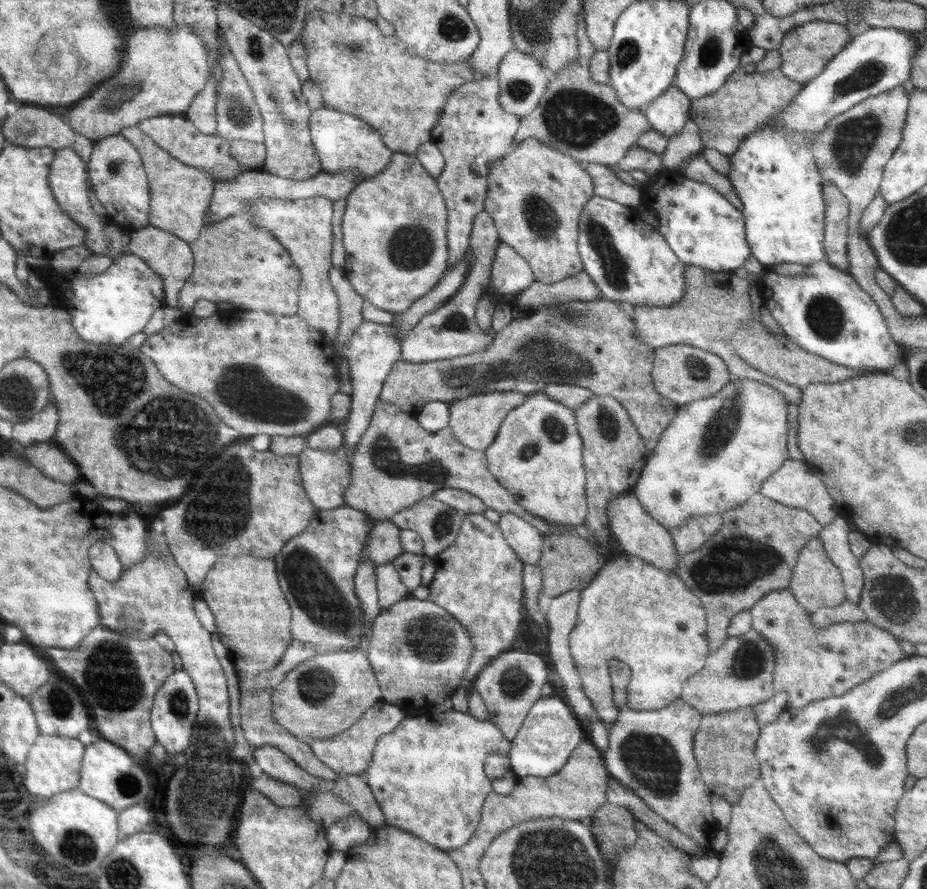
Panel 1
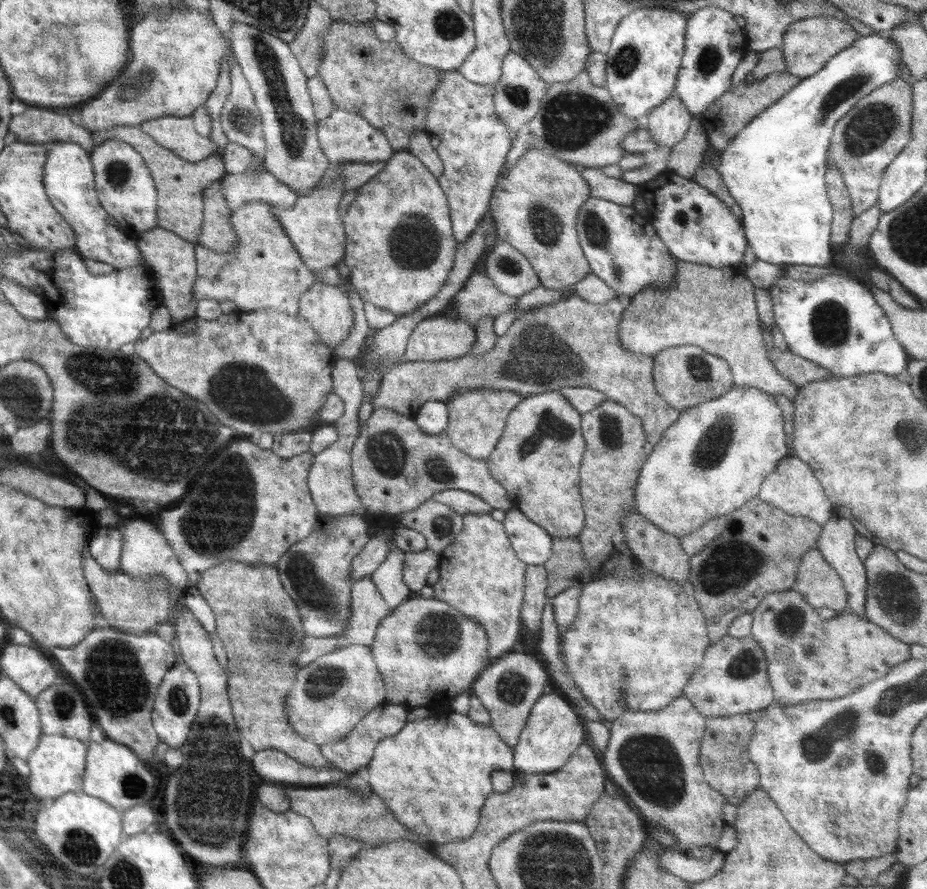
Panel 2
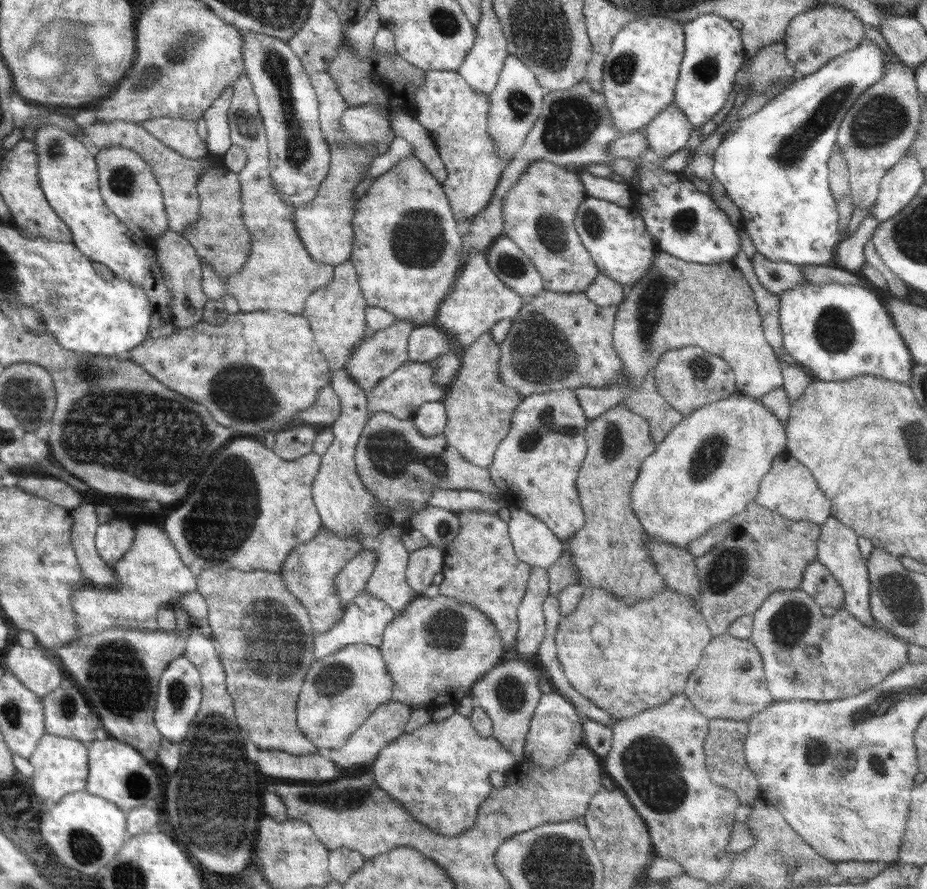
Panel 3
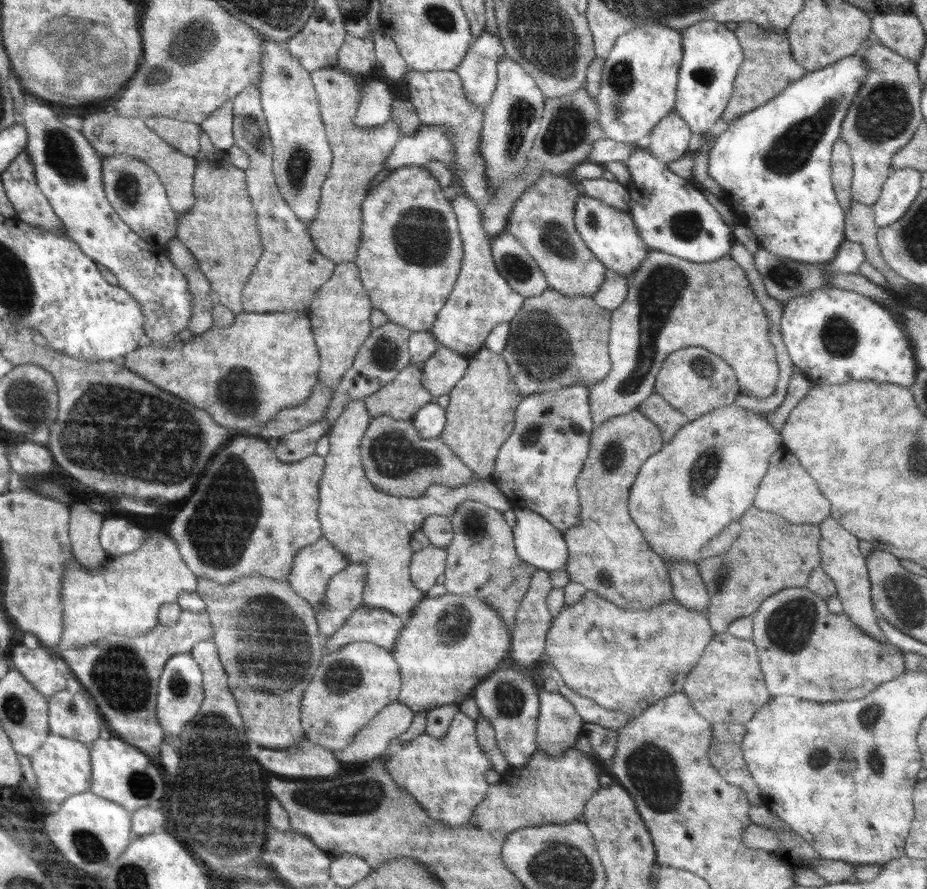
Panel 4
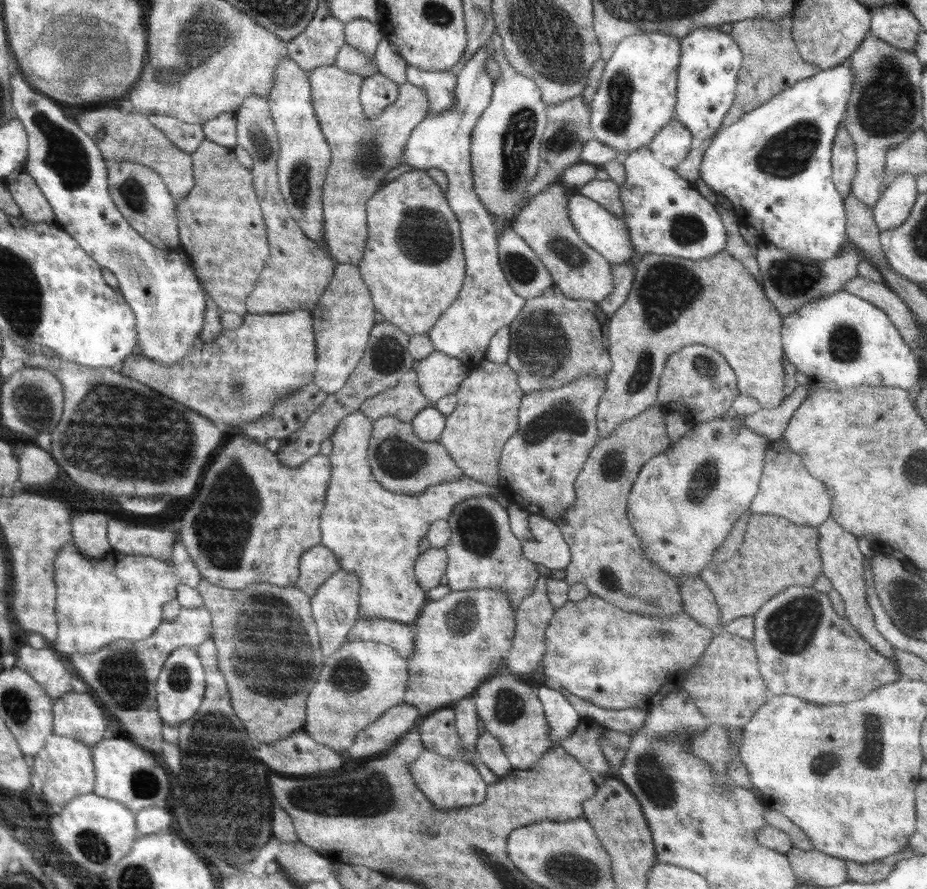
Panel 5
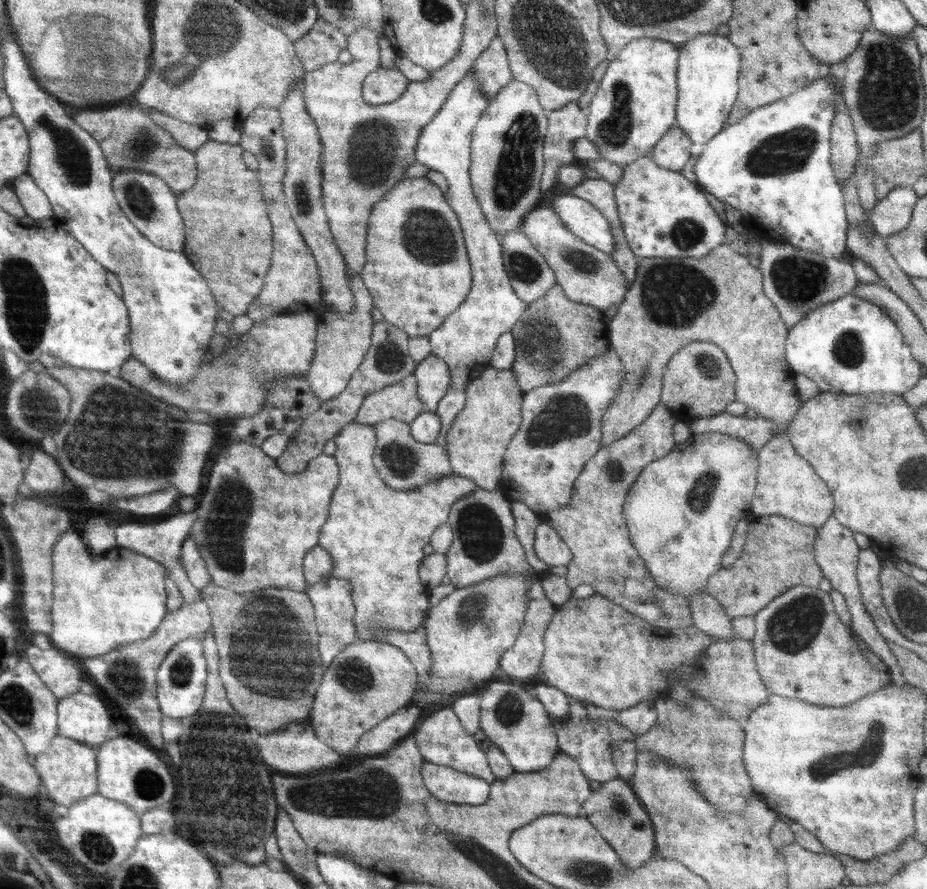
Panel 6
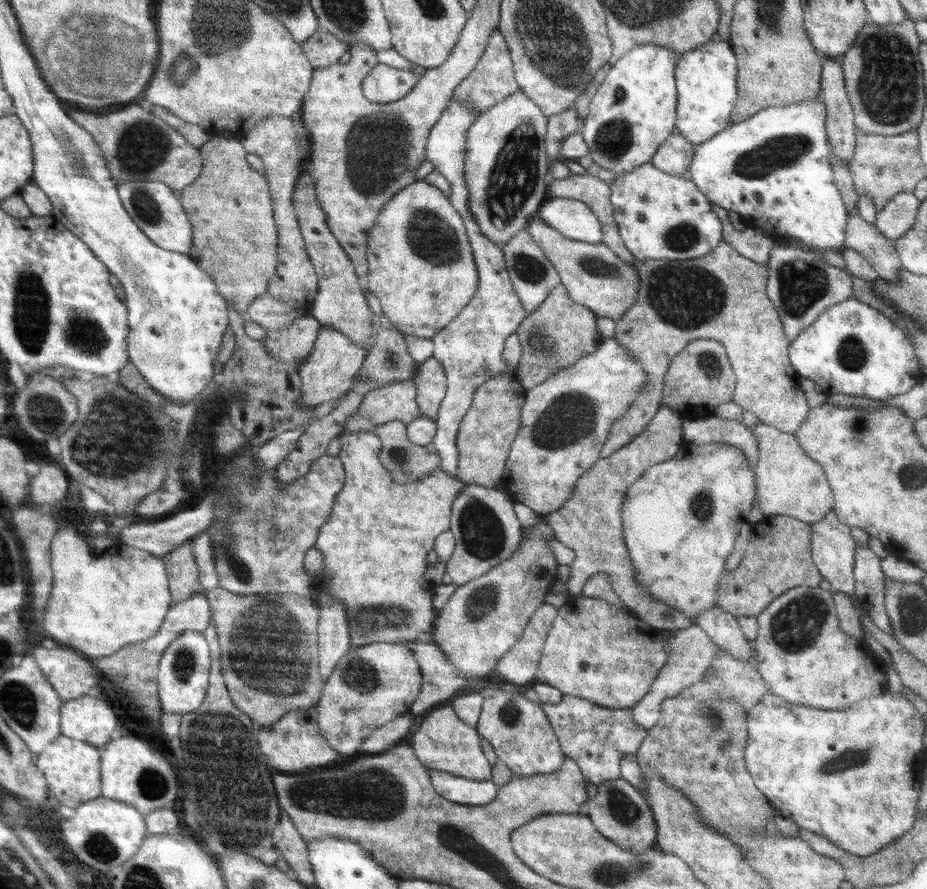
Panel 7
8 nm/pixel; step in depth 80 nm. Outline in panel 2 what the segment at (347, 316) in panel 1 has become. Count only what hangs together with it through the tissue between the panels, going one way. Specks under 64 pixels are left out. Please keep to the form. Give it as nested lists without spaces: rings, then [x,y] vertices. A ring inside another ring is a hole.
[[[248,202],[242,208],[231,213],[230,222],[235,230],[235,244],[233,250],[227,254],[219,254],[203,244],[194,243],[197,258],[197,277],[194,283],[193,299],[210,299],[232,301],[240,311],[278,311],[289,315],[299,314],[300,297],[314,283],[317,278],[328,284],[344,284],[349,294],[349,303],[353,308],[354,324],[348,337],[334,350],[337,358],[356,359],[361,354],[362,341],[374,335],[373,328],[366,320],[364,303],[360,295],[347,284],[340,273],[328,268],[318,274],[310,272],[292,241],[285,235],[282,225],[273,208],[266,202]]]

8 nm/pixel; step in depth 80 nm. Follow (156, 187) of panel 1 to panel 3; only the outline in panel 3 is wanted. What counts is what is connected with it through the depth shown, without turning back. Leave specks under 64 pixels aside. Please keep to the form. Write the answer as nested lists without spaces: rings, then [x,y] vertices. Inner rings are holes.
[[[112,120],[112,122],[95,121],[86,126],[83,135],[98,150],[111,146],[121,146],[137,152],[142,160],[146,161],[160,185],[170,230],[182,234],[195,223],[195,220],[198,220],[200,202],[196,183],[199,176],[211,167],[211,164],[216,160],[216,155],[206,155],[200,159],[182,156],[169,146],[164,145],[162,141],[156,140],[152,134],[148,134],[136,122],[122,122],[122,120]]]

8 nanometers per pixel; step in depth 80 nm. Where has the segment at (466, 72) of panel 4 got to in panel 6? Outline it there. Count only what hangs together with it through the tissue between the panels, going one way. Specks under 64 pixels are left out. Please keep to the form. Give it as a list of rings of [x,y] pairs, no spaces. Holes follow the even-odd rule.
[[[472,68],[450,91],[444,107],[425,128],[422,128],[415,152],[418,163],[443,174],[447,180],[449,187],[445,193],[446,202],[457,214],[463,230],[473,280],[466,300],[463,300],[462,304],[428,337],[432,354],[446,361],[452,379],[435,412],[441,422],[441,431],[435,443],[442,447],[445,446],[446,435],[455,416],[458,416],[465,407],[467,384],[482,376],[482,373],[491,366],[491,356],[500,336],[513,329],[527,307],[512,288],[503,263],[500,236],[491,230],[486,222],[484,213],[474,197],[469,177],[472,132],[488,104],[489,100],[484,97],[482,85],[474,77]]]

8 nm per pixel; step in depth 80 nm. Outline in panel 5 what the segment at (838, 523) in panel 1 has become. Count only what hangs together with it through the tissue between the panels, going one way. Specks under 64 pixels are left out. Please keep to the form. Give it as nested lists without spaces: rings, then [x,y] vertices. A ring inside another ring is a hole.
[[[831,516],[828,517],[819,527],[818,549],[822,560],[822,574],[824,574],[833,585],[833,589],[838,591],[844,604],[846,618],[862,638],[868,644],[886,658],[895,658],[895,648],[880,634],[876,628],[874,615],[868,607],[866,596],[866,579],[864,579],[864,564],[869,558],[864,557],[859,550],[857,536],[842,528]]]

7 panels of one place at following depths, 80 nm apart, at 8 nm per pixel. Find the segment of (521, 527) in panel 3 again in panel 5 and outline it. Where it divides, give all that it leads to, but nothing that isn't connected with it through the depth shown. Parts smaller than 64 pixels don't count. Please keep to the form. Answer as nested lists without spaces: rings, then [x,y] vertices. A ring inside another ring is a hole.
[[[529,513],[528,526],[532,539],[521,542],[522,556],[545,573],[566,569],[571,552],[559,525],[542,515]]]

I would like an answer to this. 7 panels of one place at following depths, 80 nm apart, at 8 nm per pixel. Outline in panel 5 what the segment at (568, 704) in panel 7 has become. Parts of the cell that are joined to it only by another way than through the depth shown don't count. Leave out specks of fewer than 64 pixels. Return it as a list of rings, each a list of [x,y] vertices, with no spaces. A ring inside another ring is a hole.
[[[583,716],[580,727],[574,729],[574,732],[571,732],[571,735],[560,745],[586,770],[609,778],[612,773],[610,763],[599,745],[603,729],[604,727],[596,720]]]

